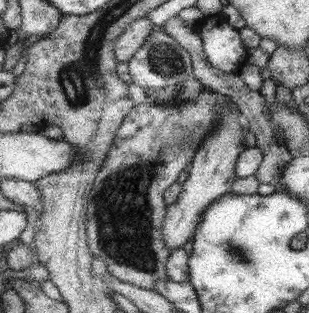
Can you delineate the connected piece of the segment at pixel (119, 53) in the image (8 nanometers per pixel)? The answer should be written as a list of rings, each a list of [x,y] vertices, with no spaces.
[[[145,17],[137,19],[129,24],[117,38],[113,53],[116,55],[118,63],[127,63],[140,51],[141,45],[145,43],[148,36],[155,31],[155,26],[152,25]]]

